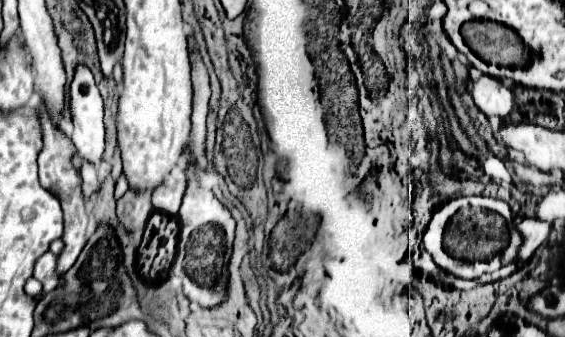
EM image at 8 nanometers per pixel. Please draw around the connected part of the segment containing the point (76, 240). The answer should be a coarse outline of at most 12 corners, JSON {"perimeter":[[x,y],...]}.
{"perimeter":[[39,106],[39,180],[65,214],[61,276],[87,242],[91,218],[75,146]]}

